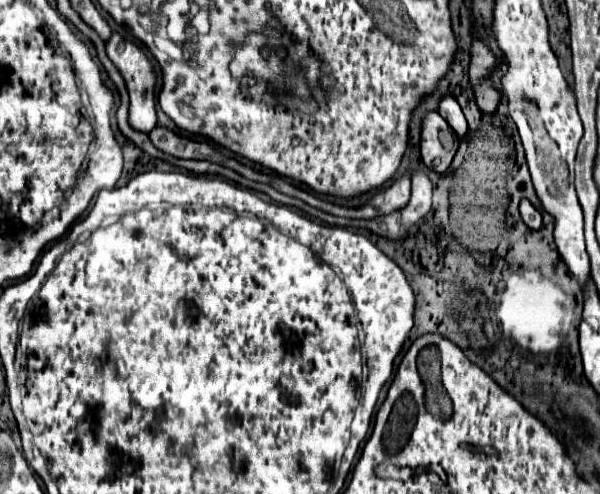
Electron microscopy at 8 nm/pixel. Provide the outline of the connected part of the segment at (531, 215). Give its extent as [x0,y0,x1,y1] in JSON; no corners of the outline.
[519,199,541,229]

